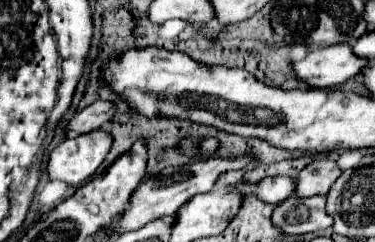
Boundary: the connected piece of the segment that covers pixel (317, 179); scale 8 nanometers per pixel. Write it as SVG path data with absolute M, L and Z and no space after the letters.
M314 160L310 162L296 178L296 196L308 198L316 194L326 194L330 190L332 182L340 176L340 168L332 160Z

